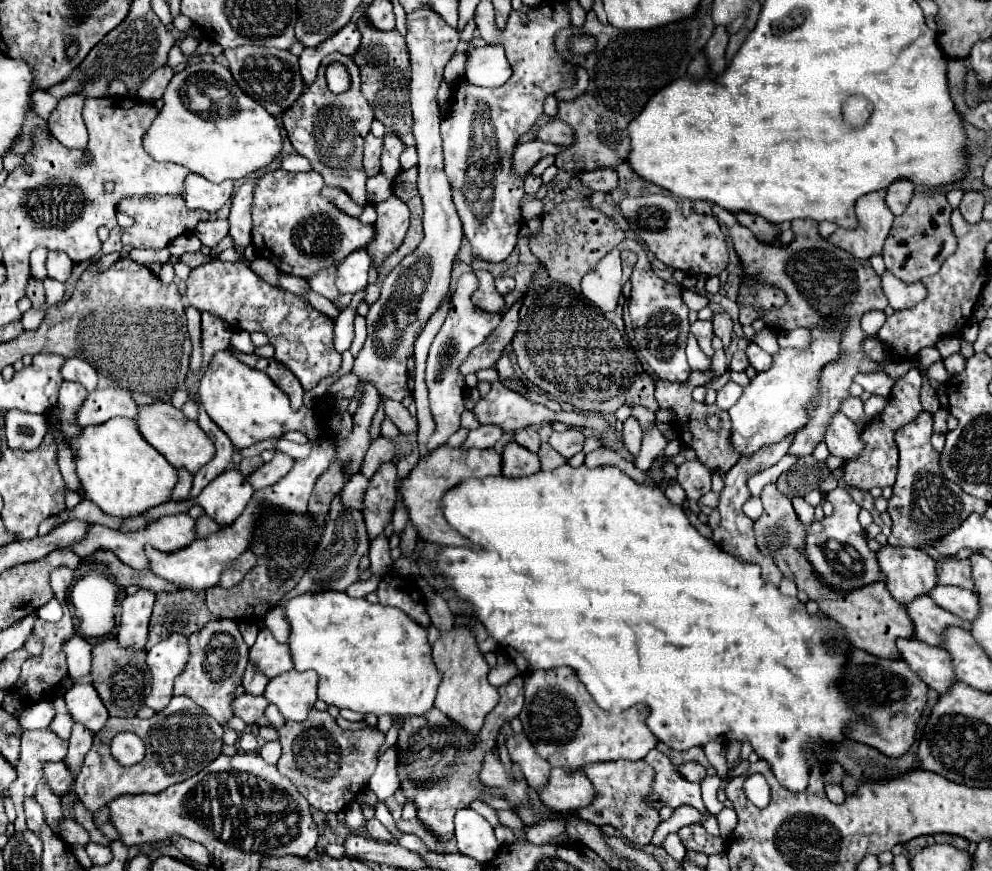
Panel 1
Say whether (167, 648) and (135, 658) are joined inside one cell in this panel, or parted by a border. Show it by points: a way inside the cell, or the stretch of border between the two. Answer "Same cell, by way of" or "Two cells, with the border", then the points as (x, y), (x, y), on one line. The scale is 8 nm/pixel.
Two cells, with the border (145, 704), (146, 697), (151, 693), (153, 679), (152, 672), (150, 671), (150, 668), (148, 667), (146, 661), (148, 651)

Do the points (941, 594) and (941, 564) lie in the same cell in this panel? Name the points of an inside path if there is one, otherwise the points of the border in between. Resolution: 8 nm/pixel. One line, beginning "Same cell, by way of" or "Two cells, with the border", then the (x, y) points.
Two cells, with the border (938, 584), (955, 585), (975, 592)

